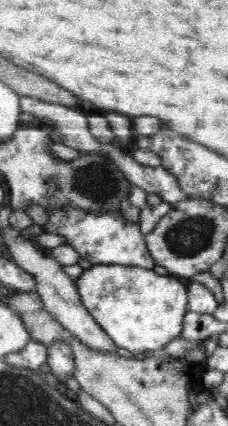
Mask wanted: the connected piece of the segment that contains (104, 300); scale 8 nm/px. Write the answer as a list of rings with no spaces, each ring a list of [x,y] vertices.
[[[96,264],[81,273],[76,287],[84,307],[117,347],[146,353],[181,335],[188,311],[188,289],[176,276],[158,275],[150,268],[128,264]]]

